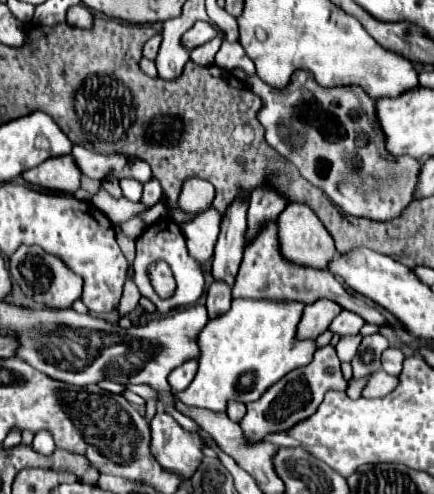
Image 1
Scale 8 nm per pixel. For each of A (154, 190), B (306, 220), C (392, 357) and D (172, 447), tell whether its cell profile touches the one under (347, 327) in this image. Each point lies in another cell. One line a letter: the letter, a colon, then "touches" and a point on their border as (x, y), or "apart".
A: apart
B: apart
C: apart
D: apart

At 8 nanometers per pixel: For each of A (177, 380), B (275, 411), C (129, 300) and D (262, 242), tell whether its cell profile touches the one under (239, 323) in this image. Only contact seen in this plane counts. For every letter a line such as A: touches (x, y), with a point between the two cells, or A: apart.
A: touches (191, 380)
B: touches (281, 379)
C: apart
D: touches (270, 299)

